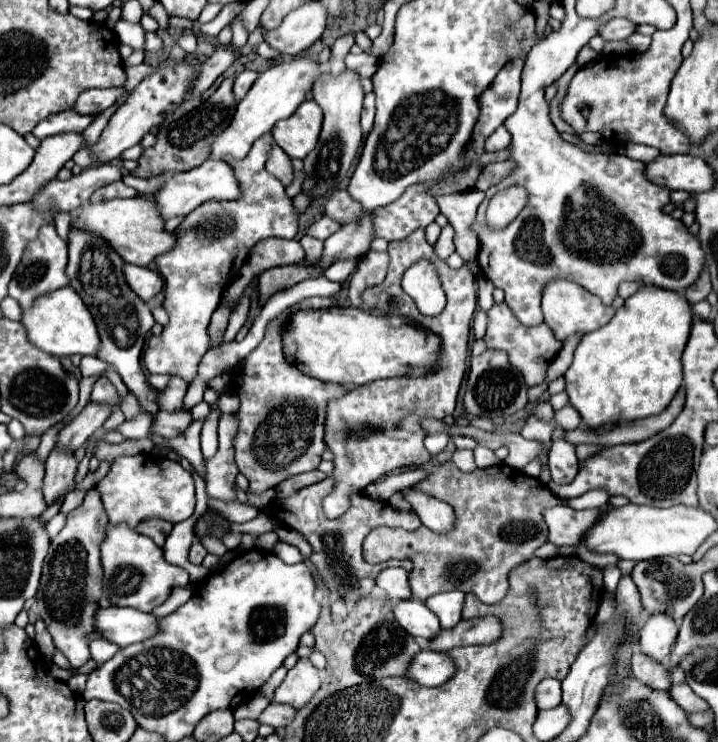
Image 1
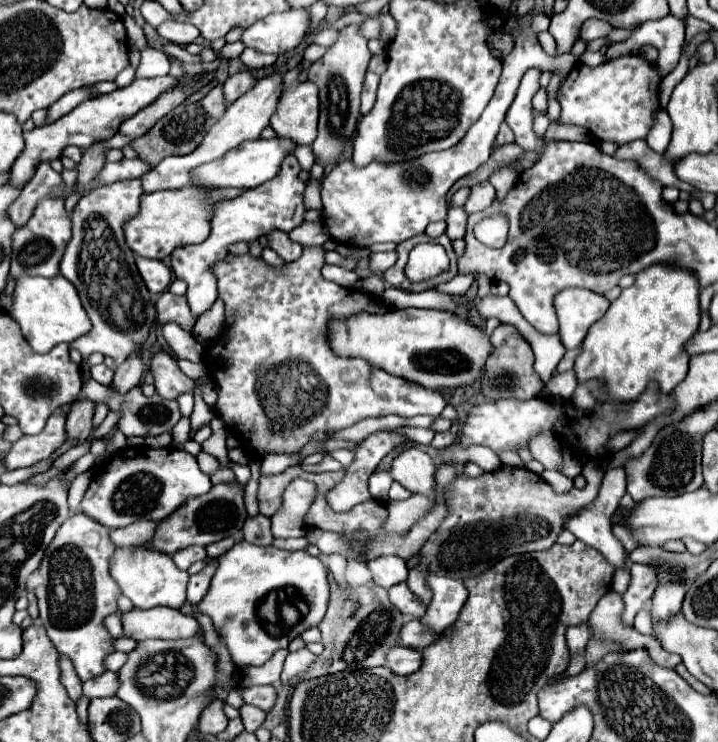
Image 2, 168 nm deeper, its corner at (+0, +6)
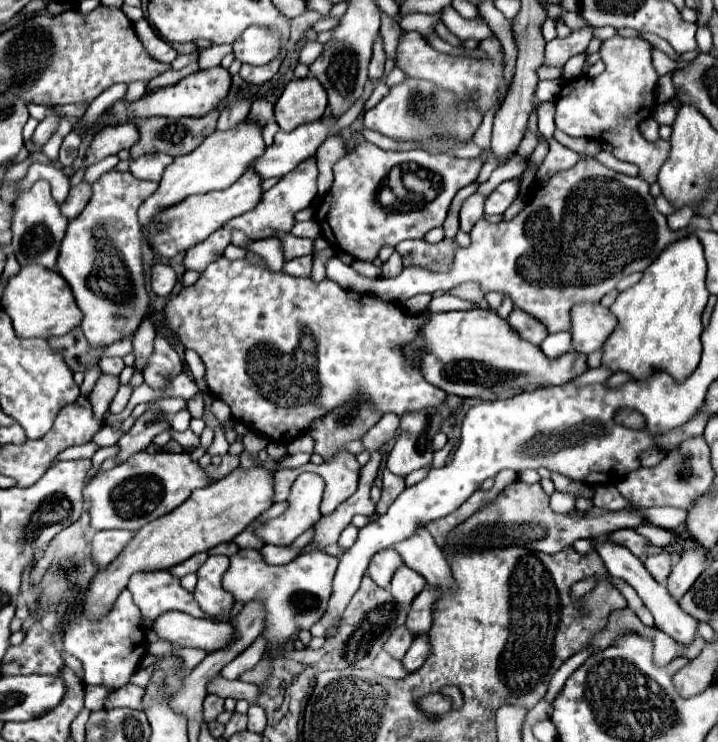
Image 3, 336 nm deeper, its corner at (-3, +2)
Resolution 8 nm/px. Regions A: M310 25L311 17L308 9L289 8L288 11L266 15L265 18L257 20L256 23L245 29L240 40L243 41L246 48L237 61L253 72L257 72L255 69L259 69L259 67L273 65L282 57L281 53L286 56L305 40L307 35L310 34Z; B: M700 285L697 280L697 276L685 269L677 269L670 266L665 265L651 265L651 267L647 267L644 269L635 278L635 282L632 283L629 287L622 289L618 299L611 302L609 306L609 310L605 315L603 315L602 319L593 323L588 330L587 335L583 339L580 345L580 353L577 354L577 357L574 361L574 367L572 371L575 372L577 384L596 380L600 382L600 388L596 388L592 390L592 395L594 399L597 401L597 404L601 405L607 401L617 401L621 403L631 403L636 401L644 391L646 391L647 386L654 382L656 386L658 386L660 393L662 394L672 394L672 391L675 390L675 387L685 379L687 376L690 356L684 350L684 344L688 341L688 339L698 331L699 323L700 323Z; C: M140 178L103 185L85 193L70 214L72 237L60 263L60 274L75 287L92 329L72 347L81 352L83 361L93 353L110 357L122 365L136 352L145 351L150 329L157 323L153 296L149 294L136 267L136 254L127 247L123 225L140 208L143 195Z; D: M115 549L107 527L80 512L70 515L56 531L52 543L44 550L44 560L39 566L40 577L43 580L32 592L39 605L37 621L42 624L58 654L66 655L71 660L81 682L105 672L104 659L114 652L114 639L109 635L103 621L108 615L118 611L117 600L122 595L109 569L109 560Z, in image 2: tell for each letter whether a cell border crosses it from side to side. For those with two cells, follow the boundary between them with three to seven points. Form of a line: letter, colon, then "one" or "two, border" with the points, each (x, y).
A: two, border (246, 47), (254, 47), (264, 53), (274, 53), (279, 58)
B: one
C: one
D: one

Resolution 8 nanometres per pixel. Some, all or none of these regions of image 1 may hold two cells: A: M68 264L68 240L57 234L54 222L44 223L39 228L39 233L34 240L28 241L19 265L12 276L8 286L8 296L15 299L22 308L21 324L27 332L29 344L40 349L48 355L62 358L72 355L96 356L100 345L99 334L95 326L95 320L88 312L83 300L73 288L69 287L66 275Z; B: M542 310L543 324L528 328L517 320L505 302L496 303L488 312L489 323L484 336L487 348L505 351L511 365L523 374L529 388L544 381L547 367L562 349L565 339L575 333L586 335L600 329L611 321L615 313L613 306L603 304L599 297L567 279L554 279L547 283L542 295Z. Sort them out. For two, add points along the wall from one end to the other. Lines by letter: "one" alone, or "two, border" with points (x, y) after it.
A: two, border (68, 285), (66, 284), (60, 288), (40, 294), (28, 307), (22, 309)
B: two, border (543, 322), (552, 331), (554, 336), (562, 342)

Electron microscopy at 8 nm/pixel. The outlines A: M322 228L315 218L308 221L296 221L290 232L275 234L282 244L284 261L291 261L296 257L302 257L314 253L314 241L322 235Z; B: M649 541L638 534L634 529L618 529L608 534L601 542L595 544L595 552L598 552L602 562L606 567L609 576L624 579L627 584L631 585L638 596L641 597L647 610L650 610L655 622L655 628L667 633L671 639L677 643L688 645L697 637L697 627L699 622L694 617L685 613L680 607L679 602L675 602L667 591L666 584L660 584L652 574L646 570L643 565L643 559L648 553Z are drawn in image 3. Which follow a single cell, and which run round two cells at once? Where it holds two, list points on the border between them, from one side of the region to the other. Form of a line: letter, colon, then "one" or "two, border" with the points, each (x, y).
A: two, border (290, 232), (302, 238), (308, 237), (313, 241)
B: two, border (606, 537), (615, 544), (625, 546), (642, 559)

